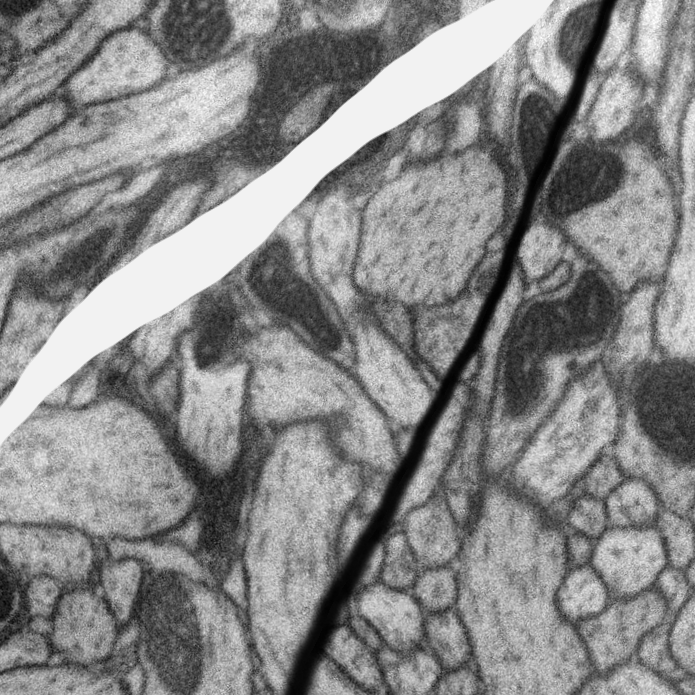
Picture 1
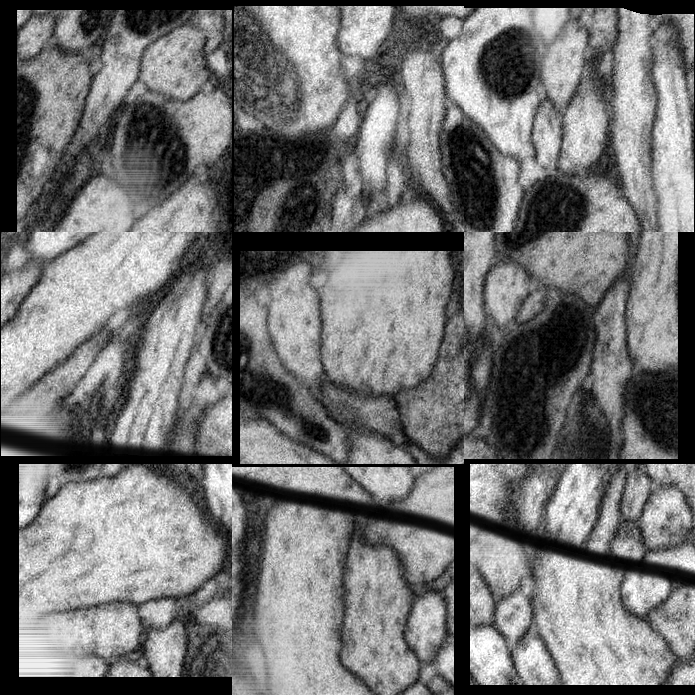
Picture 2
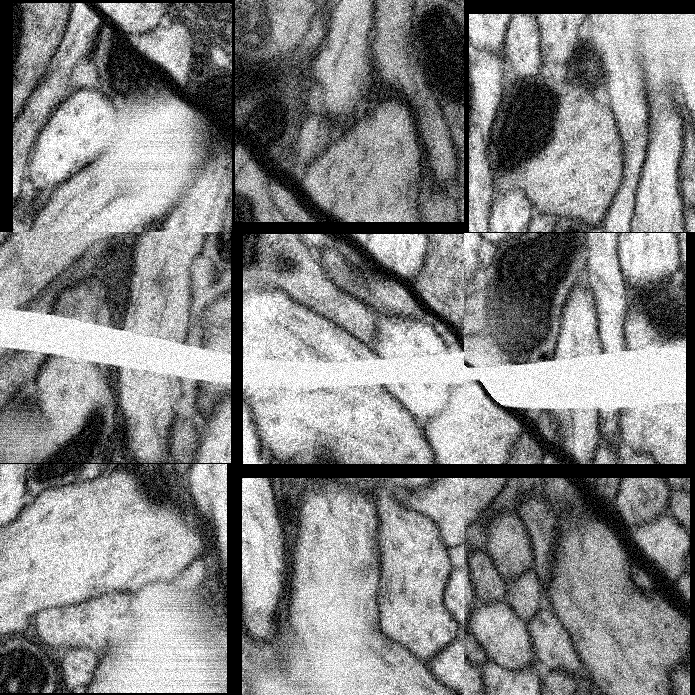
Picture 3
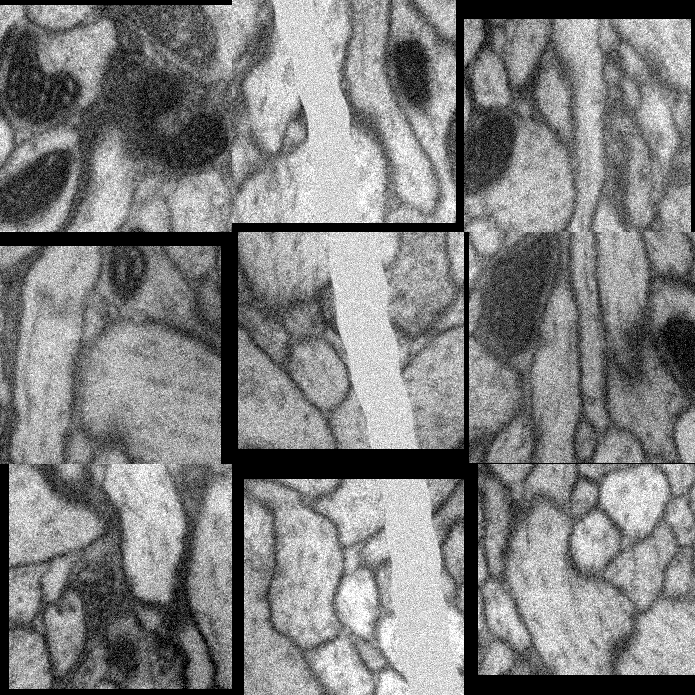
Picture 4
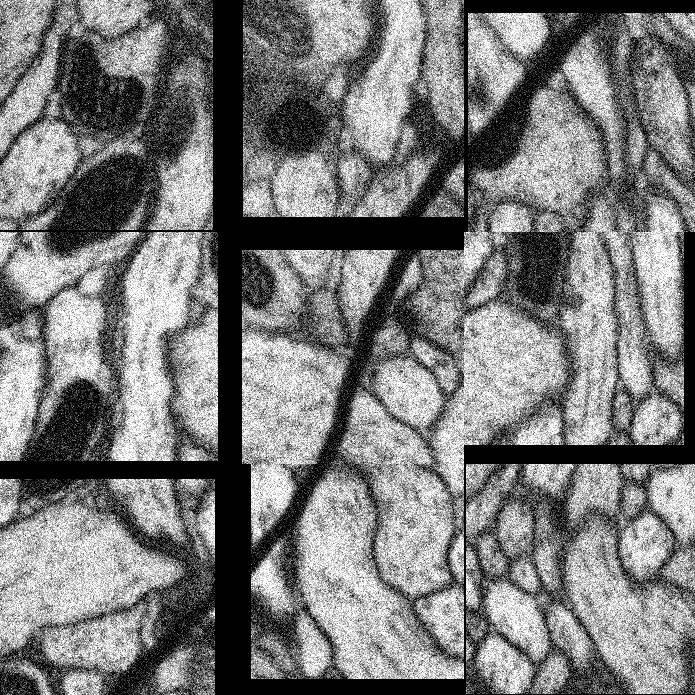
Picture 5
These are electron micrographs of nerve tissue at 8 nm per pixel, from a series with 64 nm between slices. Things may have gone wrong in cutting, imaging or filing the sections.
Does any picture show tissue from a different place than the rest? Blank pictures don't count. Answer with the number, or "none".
none

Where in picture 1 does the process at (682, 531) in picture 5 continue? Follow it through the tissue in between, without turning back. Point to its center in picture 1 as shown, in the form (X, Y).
(630, 559)

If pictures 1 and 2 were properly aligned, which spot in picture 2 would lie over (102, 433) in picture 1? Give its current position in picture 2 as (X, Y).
(134, 499)

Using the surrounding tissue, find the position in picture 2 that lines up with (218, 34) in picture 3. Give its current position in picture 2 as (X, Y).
(246, 98)

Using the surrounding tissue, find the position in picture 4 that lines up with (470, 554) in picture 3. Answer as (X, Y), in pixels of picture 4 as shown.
(372, 556)

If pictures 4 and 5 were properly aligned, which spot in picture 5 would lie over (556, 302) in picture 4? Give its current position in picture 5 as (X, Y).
(579, 264)

